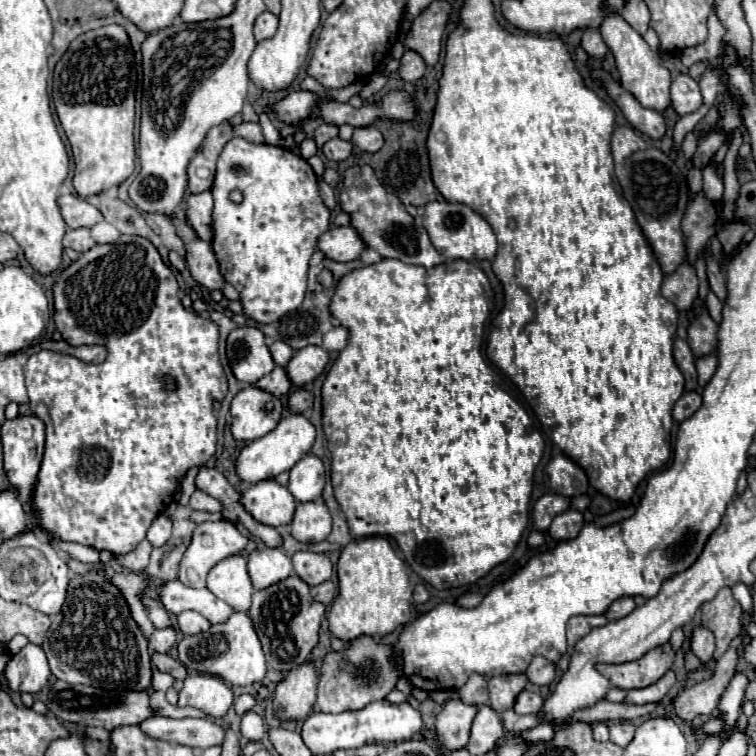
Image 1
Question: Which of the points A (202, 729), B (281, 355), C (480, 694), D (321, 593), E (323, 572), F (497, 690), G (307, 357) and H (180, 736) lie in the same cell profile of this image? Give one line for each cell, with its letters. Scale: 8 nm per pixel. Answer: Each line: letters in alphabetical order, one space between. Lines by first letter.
A H
B
C
D
E
F
G

